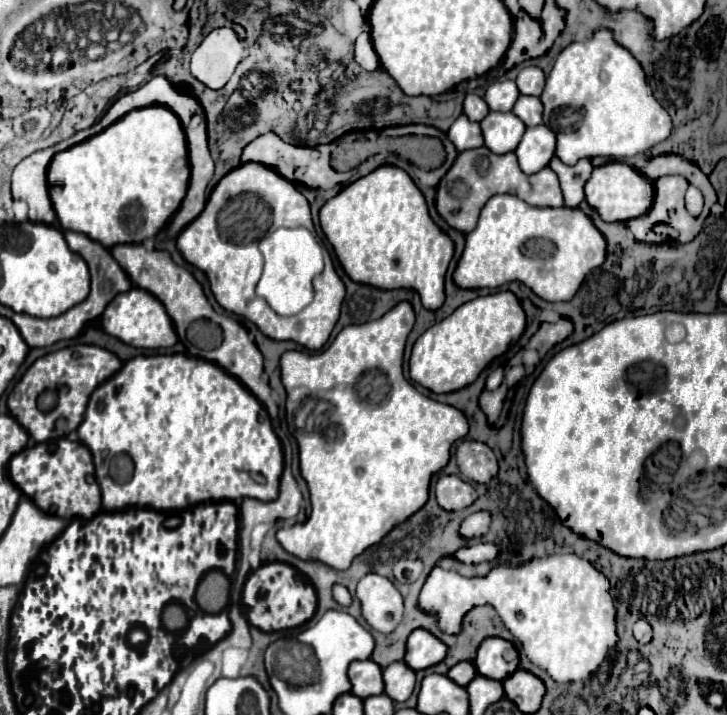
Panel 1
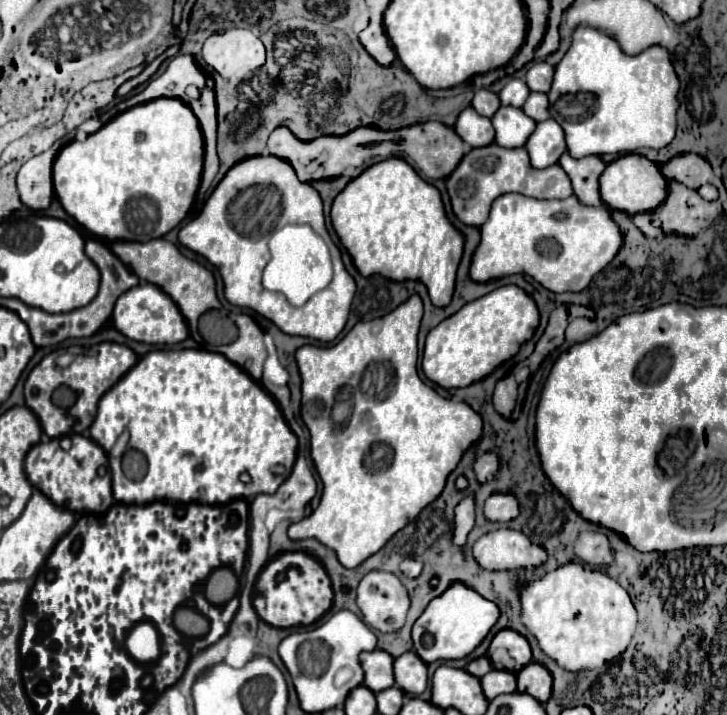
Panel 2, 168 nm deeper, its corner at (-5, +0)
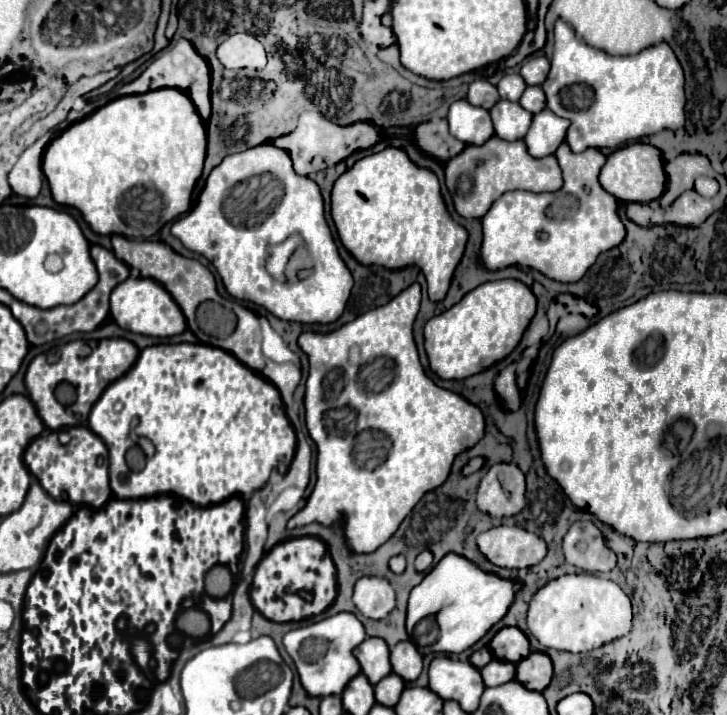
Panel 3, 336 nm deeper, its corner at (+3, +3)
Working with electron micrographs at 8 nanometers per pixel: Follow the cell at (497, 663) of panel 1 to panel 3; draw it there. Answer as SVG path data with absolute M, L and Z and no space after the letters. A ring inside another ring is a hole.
M502 628L490 642L490 650L496 660L506 660L516 664L530 654L528 638L520 628Z

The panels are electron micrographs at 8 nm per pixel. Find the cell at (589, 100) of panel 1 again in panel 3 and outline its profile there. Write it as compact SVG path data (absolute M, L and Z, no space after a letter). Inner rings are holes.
M564 20L556 22L554 38L552 68L542 90L546 92L546 106L556 116L570 120L566 142L572 152L584 152L586 148L618 148L626 142L652 136L664 128L676 130L684 126L684 72L666 42L650 46L634 56L610 56L598 48L590 48Z

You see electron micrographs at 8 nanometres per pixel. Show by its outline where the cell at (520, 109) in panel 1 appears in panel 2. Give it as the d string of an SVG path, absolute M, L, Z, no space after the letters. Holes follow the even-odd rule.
M532 93L532 95L526 99L522 111L524 111L526 115L530 115L534 121L546 121L546 119L550 117L548 107L550 107L550 103L548 103L548 95L546 95L546 93Z

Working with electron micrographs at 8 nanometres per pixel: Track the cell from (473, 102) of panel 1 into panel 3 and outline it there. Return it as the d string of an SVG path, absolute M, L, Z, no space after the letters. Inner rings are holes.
M476 80L476 82L470 84L470 90L468 90L466 100L470 104L474 104L474 106L480 106L480 108L490 110L500 100L500 96L496 92L496 86L492 86L486 80Z

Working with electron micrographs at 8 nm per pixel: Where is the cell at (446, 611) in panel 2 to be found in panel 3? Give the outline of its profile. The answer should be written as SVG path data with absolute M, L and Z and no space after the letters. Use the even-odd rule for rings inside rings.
M448 554L412 590L408 600L406 630L420 654L460 654L476 644L510 608L518 584L482 572L470 560Z

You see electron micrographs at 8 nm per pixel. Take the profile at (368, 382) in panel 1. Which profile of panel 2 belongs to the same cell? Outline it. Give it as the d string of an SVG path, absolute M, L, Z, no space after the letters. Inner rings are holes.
M412 295L408 301L398 305L388 315L384 315L380 319L374 319L374 321L356 323L354 329L336 345L330 345L330 347L304 345L304 347L300 347L296 351L296 363L298 363L300 375L302 375L302 419L304 419L304 423L310 429L310 435L312 435L310 437L312 459L314 459L318 475L320 475L320 479L324 483L324 493L322 493L322 501L320 501L318 509L310 517L304 517L302 521L290 525L288 537L294 539L294 541L308 539L308 537L318 539L320 543L324 543L326 547L336 551L338 561L346 569L354 569L362 561L366 561L370 555L378 553L394 533L398 533L402 527L406 527L410 523L410 517L414 519L426 505L430 505L442 493L442 489L446 485L446 477L452 473L452 469L456 469L456 465L460 463L464 451L468 447L472 447L482 437L482 417L468 403L440 397L432 387L428 387L418 377L416 365L418 365L418 329L420 329L420 321L422 321L422 299L420 299L420 295Z

